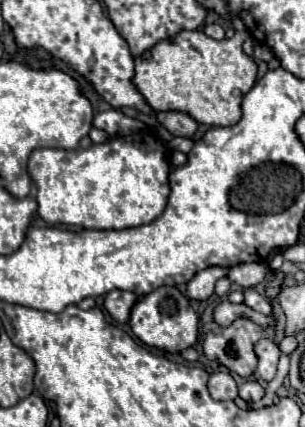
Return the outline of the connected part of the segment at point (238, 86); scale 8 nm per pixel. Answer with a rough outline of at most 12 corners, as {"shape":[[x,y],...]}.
{"shape":[[180,31],[136,63],[154,111],[234,125],[258,65],[232,39]]}

